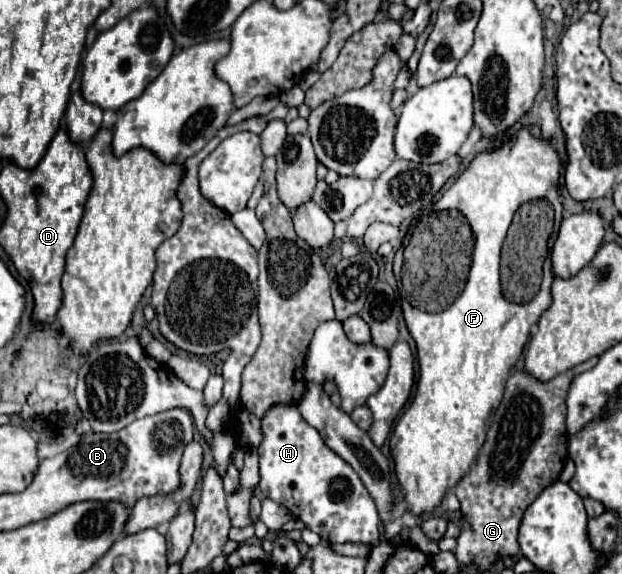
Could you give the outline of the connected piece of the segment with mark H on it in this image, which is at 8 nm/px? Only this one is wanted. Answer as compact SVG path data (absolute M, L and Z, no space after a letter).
M278 403L264 413L260 425L264 435L258 447L260 493L284 505L326 543L364 541L376 545L380 529L374 499L356 471L330 447L326 447L320 433L302 419L298 407Z

